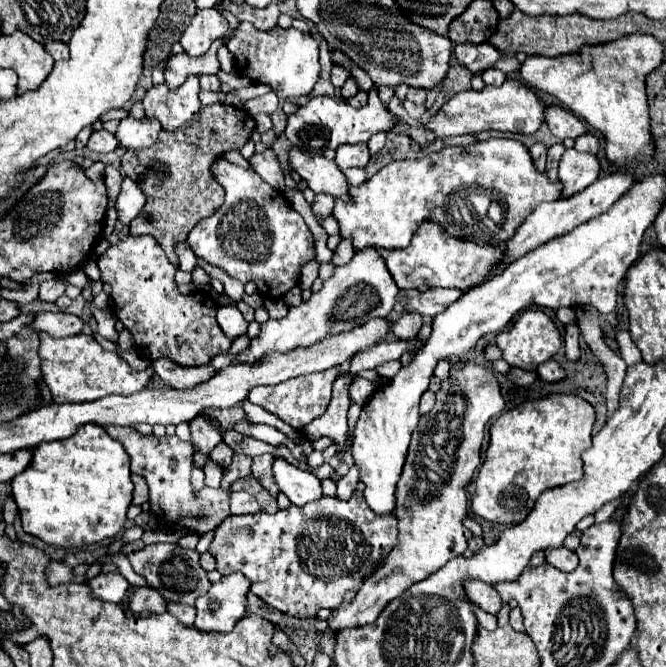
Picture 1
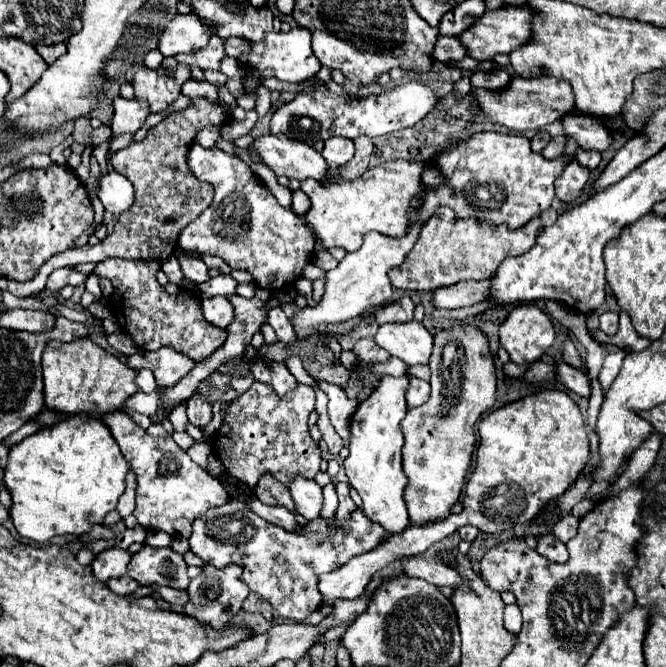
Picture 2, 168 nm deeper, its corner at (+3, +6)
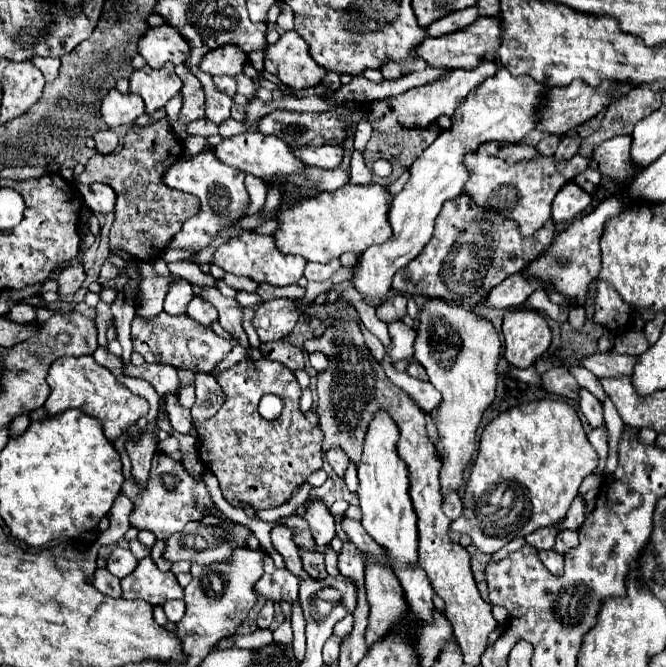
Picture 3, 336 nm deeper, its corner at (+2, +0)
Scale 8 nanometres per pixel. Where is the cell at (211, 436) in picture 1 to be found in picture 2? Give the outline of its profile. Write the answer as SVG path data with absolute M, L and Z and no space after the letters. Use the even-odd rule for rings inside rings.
M196 392L190 400L188 400L188 420L194 426L206 426L212 420L212 404L208 400L208 396Z

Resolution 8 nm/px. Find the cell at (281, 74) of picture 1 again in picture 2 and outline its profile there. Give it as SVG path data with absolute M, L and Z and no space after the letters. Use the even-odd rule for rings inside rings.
M294 26L290 32L270 32L262 42L254 42L252 50L248 54L244 54L240 58L242 64L246 64L248 68L258 68L262 72L264 78L278 78L284 82L304 82L312 76L318 74L320 70L320 62L314 56L312 48L310 48L310 32L306 32L306 28Z

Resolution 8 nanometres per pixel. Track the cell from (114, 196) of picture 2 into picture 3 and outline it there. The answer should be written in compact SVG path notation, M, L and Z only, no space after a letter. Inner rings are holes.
M89 184L79 186L83 204L89 206L95 214L109 214L115 210L115 192L107 184Z

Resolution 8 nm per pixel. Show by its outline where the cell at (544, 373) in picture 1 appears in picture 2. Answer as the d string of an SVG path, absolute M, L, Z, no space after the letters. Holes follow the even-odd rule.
M558 364L556 372L558 372L558 378L566 384L568 390L576 392L582 398L590 396L590 378L586 374L582 374L576 368L570 368L568 364Z

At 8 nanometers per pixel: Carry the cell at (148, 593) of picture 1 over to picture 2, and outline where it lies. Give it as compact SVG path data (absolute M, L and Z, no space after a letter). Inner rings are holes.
M120 576L120 578L114 578L114 580L108 580L108 588L120 596L130 596L134 594L140 586L134 584L134 580L130 580L130 576Z

